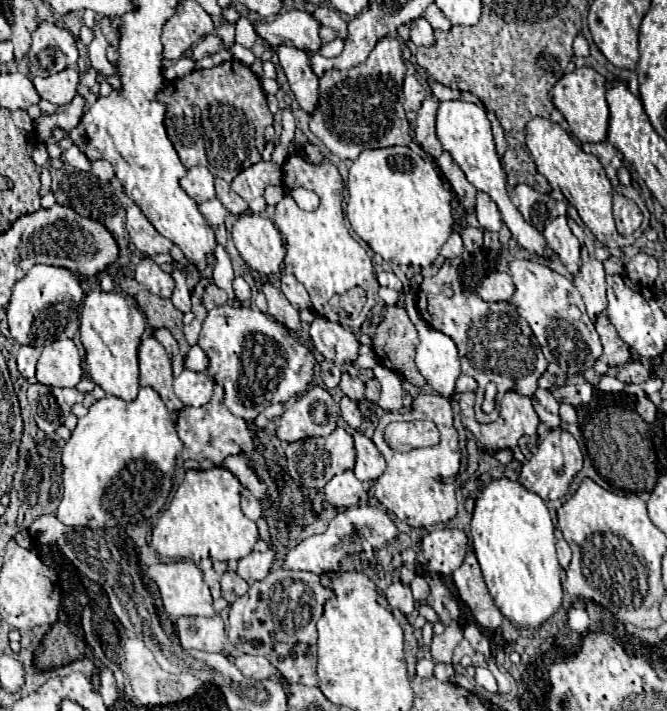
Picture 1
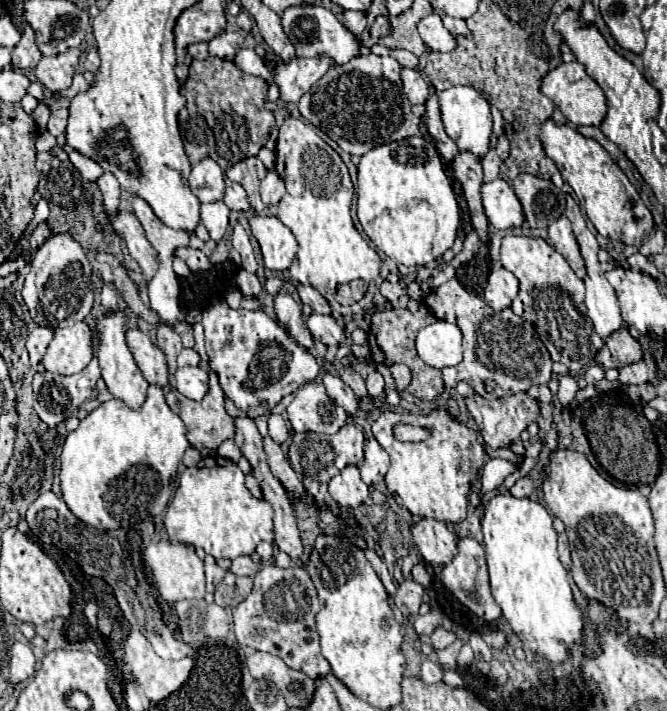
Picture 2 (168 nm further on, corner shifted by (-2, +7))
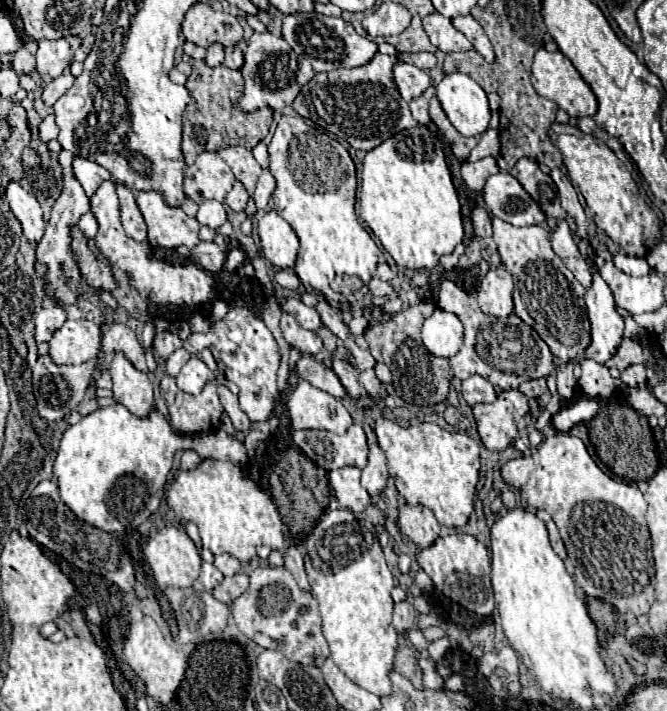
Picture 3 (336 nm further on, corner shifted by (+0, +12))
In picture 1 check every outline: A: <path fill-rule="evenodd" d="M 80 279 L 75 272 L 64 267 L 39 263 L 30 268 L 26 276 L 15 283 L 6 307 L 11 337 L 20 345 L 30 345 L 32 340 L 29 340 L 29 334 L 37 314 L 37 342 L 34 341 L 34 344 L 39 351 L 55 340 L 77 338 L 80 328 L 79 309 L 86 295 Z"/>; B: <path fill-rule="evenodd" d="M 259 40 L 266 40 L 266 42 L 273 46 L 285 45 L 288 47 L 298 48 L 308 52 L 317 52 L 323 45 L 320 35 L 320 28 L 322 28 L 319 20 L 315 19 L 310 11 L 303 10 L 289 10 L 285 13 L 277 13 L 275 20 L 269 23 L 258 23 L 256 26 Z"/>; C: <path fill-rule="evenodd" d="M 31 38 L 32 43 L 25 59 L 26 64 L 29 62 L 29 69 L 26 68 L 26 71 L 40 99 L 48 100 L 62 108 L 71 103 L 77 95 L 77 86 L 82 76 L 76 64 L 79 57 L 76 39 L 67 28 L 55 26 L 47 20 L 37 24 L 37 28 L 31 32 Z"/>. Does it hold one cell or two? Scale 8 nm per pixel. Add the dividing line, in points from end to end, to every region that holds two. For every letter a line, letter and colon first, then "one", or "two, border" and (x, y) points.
A: one
B: one
C: two, border (76, 68), (67, 66), (55, 73), (45, 76), (34, 75), (31, 78)

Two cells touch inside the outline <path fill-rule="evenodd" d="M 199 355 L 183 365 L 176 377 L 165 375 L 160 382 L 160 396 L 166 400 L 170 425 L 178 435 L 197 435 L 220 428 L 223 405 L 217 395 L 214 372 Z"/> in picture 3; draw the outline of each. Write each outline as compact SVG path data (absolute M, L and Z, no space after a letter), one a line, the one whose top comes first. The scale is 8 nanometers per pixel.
M191 355L191 359L183 365L175 381L179 389L193 396L199 395L207 382L215 381L214 372L199 355Z
M165 375L160 382L160 390L160 396L167 402L173 432L178 435L197 435L198 433L215 431L220 428L220 424L222 424L221 415L224 409L217 395L215 381L207 382L202 392L197 396L193 396L179 389L175 377Z

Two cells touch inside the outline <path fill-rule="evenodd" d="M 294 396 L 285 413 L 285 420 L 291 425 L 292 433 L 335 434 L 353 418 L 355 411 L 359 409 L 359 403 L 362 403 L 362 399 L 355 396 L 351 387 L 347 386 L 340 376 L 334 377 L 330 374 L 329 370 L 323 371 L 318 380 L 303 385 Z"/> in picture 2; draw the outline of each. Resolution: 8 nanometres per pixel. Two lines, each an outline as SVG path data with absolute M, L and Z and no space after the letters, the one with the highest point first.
M329 370L323 371L320 379L329 397L331 397L333 401L336 401L339 407L344 409L347 416L353 418L355 411L359 409L359 403L362 403L362 399L355 396L351 387L347 386L340 376L334 377L333 374L330 374Z
M320 378L303 385L294 396L285 413L292 433L335 434L350 421L344 409L329 397Z

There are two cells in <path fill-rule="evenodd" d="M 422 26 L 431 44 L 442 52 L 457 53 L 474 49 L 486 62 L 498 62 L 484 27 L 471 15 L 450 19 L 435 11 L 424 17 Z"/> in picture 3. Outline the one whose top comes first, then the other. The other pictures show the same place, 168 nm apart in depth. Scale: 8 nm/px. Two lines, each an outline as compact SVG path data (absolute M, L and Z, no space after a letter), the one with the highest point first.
M435 11L433 14L425 16L422 26L431 44L434 44L442 52L457 53L473 49L465 34L453 26L452 19L442 16L439 12Z
M471 15L458 16L458 18L452 19L452 24L455 28L460 29L460 32L465 34L465 37L473 49L483 56L483 59L489 63L498 62L498 58L495 55L494 48L488 38L484 27L479 24L478 19L473 18Z

